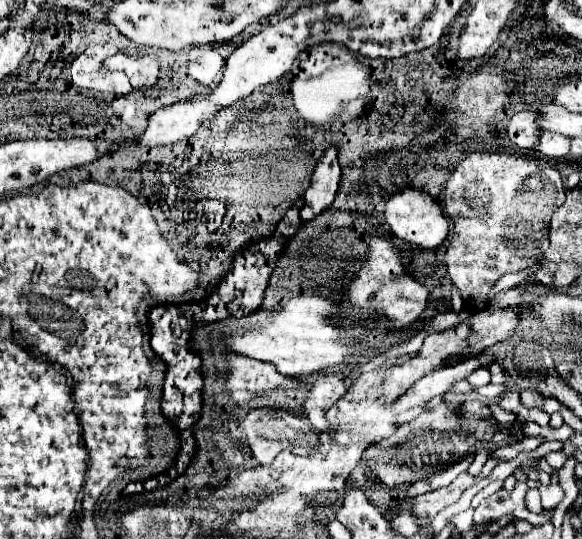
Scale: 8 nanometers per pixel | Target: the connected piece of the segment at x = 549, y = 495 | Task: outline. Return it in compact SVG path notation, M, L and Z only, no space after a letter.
M548 484L548 486L540 486L540 496L542 496L542 506L546 510L552 510L556 508L562 500L564 500L564 492L558 484Z

